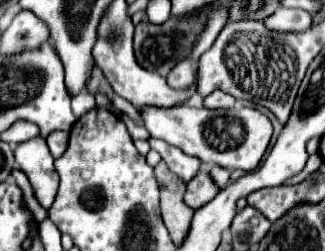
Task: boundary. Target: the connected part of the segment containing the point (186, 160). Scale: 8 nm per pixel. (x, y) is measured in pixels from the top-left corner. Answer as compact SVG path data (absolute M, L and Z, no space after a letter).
M151 137L149 145L151 145L151 149L155 149L163 157L167 167L175 175L179 175L183 181L189 181L201 169L201 161L199 159L193 159L191 155L185 155L181 149L173 147L173 145L169 145L169 143L161 141L161 139L153 139Z

